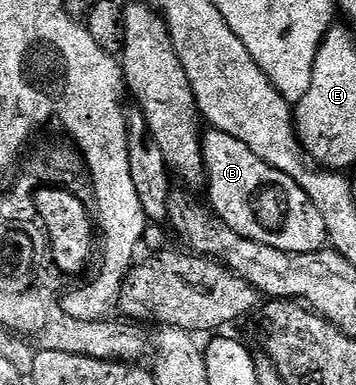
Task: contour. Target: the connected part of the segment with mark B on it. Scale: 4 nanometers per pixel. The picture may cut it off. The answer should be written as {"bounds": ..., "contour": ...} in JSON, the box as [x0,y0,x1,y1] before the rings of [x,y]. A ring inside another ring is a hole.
{"bounds":[200,130,328,255],"contour":[[[215,130],[203,133],[200,153],[204,159],[206,193],[212,201],[210,207],[223,220],[224,225],[242,238],[258,242],[262,246],[274,246],[274,250],[289,252],[290,255],[306,255],[317,252],[328,244],[326,222],[318,214],[318,206],[310,202],[306,190],[286,174],[274,170],[262,158],[258,158],[238,138]],[[266,194],[278,196],[280,220],[276,226],[266,226],[258,216],[258,202]]]}

